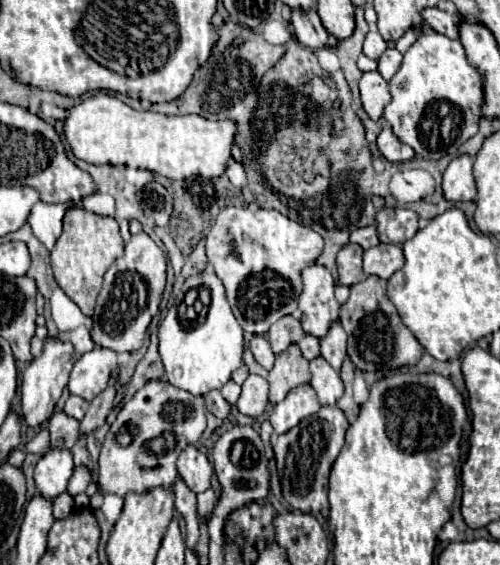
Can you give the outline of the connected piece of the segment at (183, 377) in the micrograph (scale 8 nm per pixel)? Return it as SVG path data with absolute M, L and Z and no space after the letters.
M211 270L203 272L199 276L201 276L199 284L193 282L193 288L197 290L197 300L191 306L185 304L185 300L181 300L167 312L167 316L159 324L159 354L165 364L169 382L181 390L191 392L191 394L207 394L209 390L221 388L223 384L227 384L231 380L233 370L237 370L243 364L241 356L243 356L243 348L245 348L243 346L243 330L231 312L231 306L227 302L225 288L223 288L221 280Z

